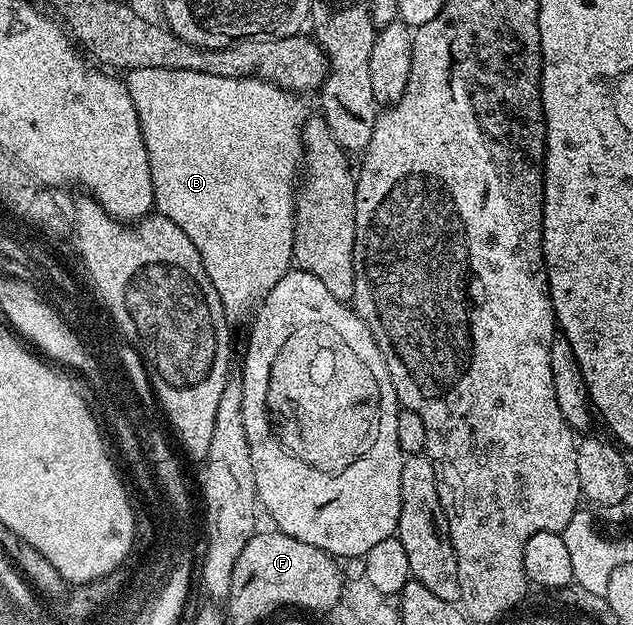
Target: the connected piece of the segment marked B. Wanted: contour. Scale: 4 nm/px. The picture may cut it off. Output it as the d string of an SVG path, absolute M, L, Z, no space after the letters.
M136 68L125 75L124 81L132 96L132 104L136 104L136 116L140 120L144 148L148 148L148 164L152 172L152 188L154 189L154 210L168 220L172 220L172 224L176 224L176 228L180 228L180 232L184 232L184 236L188 236L188 240L196 244L196 252L200 252L204 272L208 272L208 280L212 280L212 288L216 288L216 296L220 296L220 304L224 304L226 318L231 324L238 324L246 313L249 315L262 299L268 296L268 292L272 292L272 288L276 288L280 276L284 276L292 268L294 195L302 161L302 126L308 117L306 106L302 103L303 99L293 90L285 90L274 82L264 81L263 78L208 76L204 72L169 70L168 68Z

